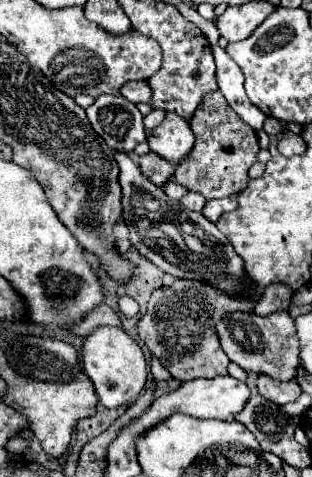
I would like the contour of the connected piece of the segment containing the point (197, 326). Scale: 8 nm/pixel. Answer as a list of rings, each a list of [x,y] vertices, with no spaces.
[[[175,280],[173,286],[153,292],[147,314],[137,324],[137,334],[141,340],[145,340],[151,356],[159,358],[173,378],[181,382],[195,378],[215,378],[219,374],[227,374],[229,364],[227,354],[221,350],[215,322],[227,312],[253,312],[255,304],[255,298],[231,298],[197,280]]]

